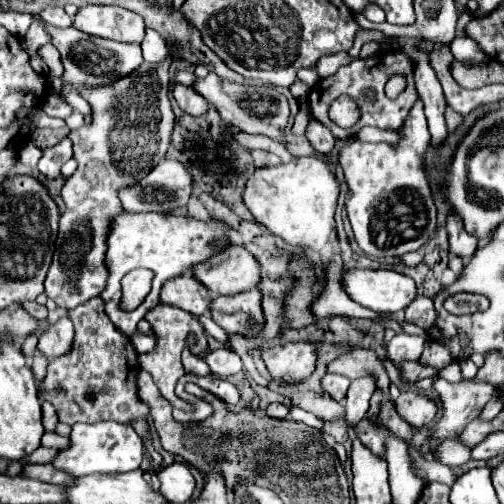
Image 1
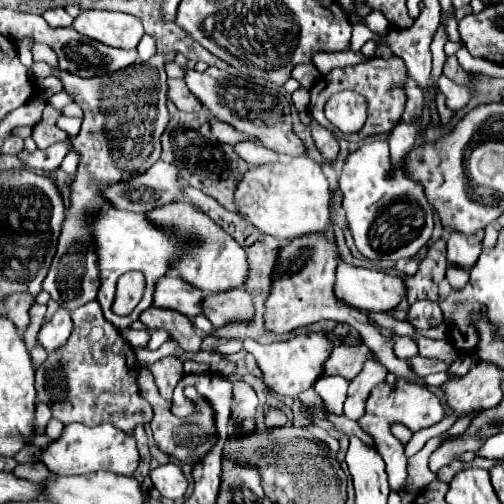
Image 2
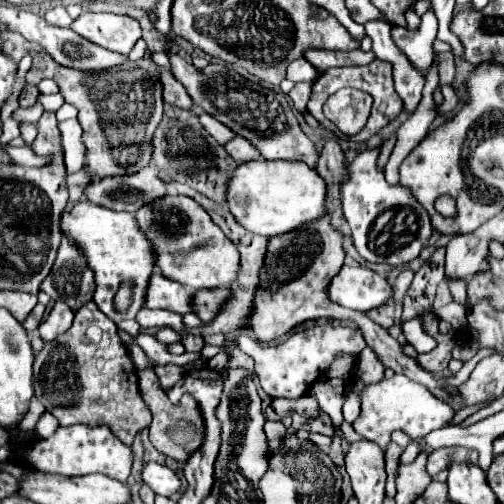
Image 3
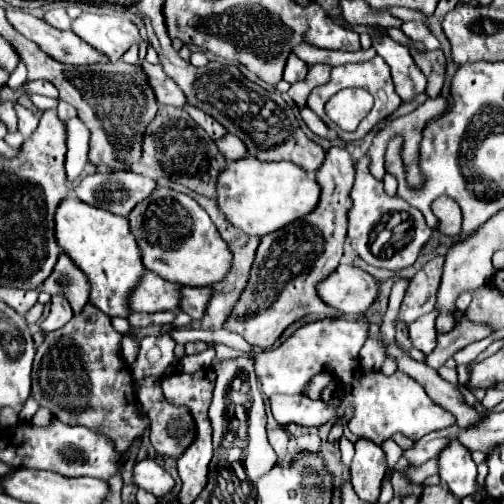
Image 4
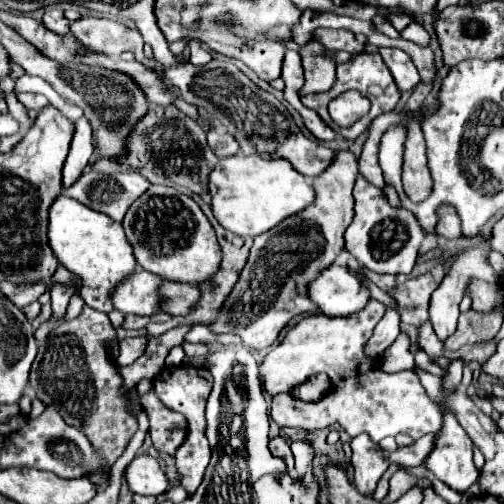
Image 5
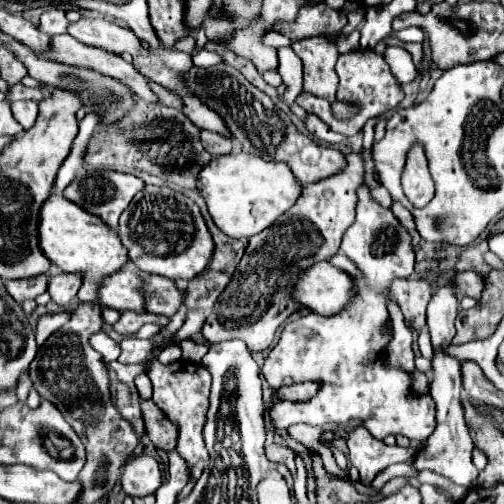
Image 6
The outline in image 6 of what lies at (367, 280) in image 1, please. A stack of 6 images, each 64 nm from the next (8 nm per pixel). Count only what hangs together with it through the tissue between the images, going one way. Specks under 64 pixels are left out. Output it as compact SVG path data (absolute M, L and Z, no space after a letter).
M316 262L312 268L302 270L292 286L292 298L322 316L340 312L350 294L352 278L328 262Z

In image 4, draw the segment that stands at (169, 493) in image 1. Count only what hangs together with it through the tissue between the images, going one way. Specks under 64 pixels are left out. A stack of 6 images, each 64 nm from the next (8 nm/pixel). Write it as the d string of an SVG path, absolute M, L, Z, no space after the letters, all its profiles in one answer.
M152 458L136 460L132 480L134 480L136 488L142 488L142 490L154 494L156 498L164 496L166 492L170 492L174 488L172 476L162 466L158 466L156 460L152 460Z

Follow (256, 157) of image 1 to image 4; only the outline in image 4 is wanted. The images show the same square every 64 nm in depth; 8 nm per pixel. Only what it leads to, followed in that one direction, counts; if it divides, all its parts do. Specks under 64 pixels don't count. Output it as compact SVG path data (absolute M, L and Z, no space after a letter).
M224 134L222 138L214 140L214 144L220 148L220 152L224 154L224 158L230 160L238 160L240 156L246 154L246 146L240 142L240 138L232 136L232 134Z

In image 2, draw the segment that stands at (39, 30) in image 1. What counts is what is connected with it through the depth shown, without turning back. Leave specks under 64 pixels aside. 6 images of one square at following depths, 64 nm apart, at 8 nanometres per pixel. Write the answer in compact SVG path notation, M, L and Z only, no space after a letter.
M24 38L24 40L20 42L20 46L18 46L19 58L24 62L26 68L30 68L32 62L34 62L34 60L32 60L32 54L30 54L30 46L32 46L32 40L26 40L26 38Z

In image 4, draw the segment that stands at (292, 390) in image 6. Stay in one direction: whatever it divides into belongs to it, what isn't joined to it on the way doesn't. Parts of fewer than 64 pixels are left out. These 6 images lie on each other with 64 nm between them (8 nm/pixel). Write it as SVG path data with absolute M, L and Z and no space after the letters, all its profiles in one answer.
M316 374L310 382L308 382L308 386L304 388L304 394L308 396L308 398L312 398L312 400L320 400L320 394L322 394L322 390L330 384L330 380L332 380L332 374Z

